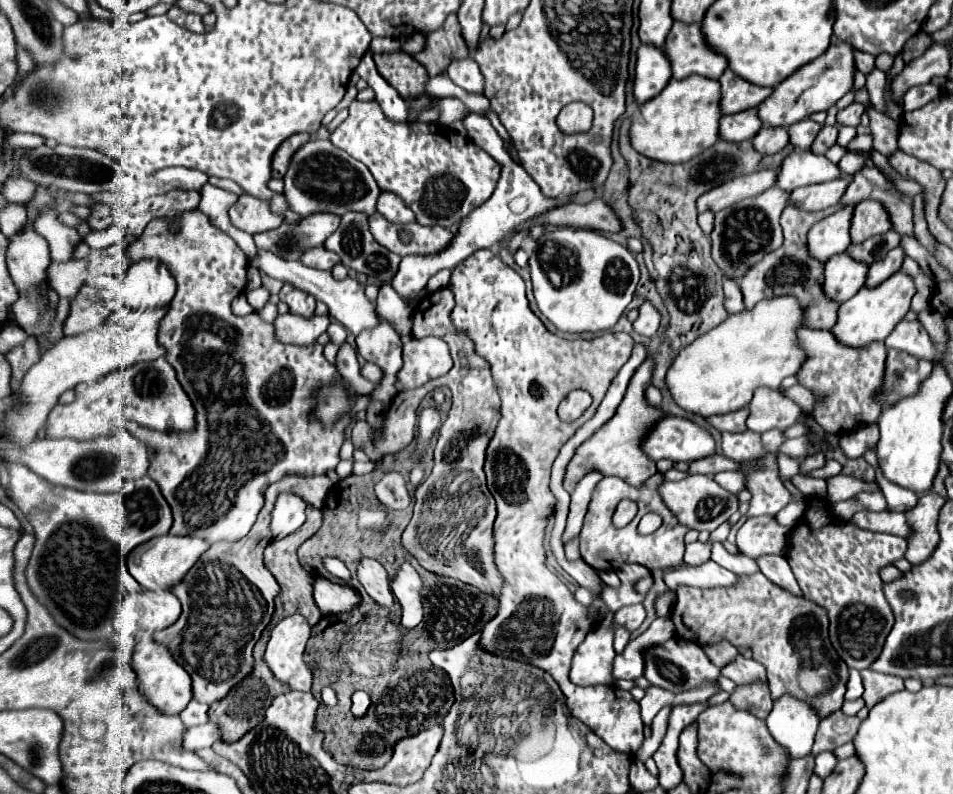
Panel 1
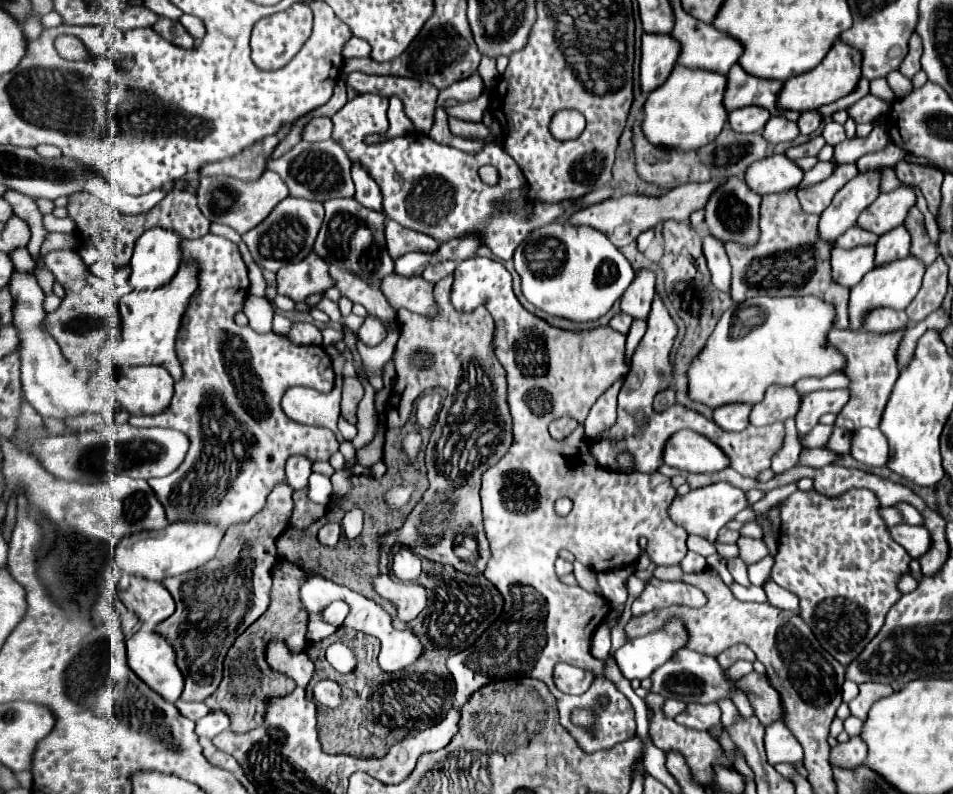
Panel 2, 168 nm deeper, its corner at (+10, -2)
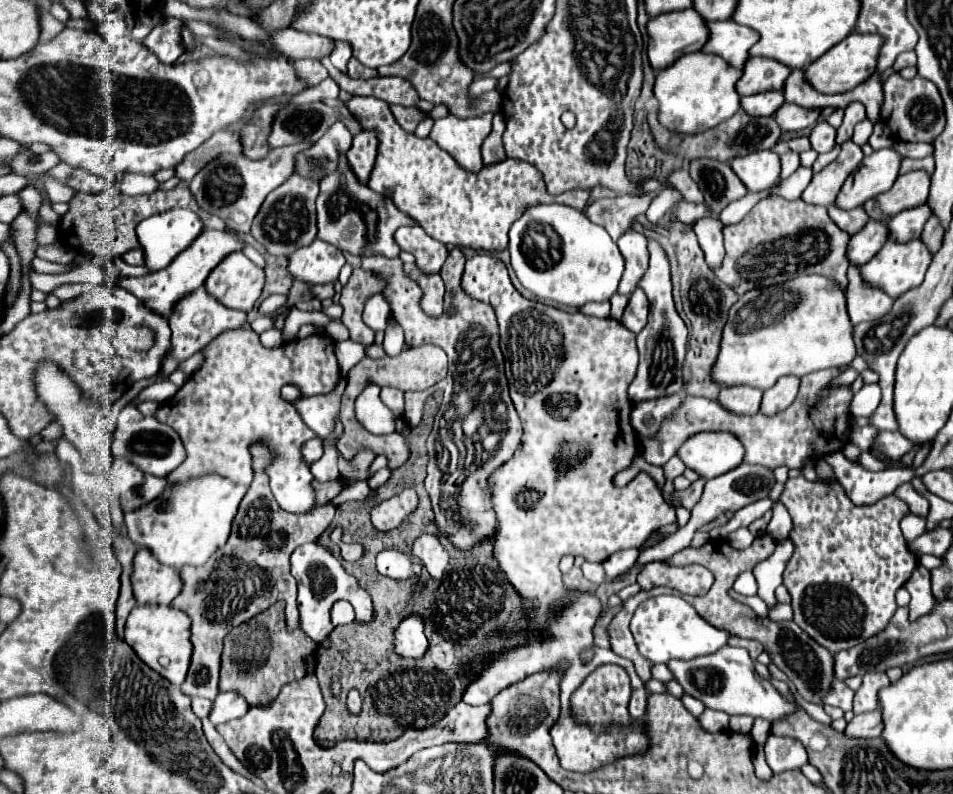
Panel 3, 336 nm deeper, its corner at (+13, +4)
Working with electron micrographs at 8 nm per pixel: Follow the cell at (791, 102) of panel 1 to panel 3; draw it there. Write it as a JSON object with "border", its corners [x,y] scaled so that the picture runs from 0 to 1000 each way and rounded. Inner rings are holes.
{"border":[[[892,42],[892,47],[888,47],[888,52],[879,54],[869,67],[865,67],[858,77],[854,77],[852,82],[846,84],[846,99],[860,117],[869,117],[869,120],[888,117],[888,115],[896,112],[898,107],[902,107],[905,102],[909,102],[911,97],[915,97],[915,92],[919,89],[919,79],[921,79],[921,59],[925,59],[925,47]]]}

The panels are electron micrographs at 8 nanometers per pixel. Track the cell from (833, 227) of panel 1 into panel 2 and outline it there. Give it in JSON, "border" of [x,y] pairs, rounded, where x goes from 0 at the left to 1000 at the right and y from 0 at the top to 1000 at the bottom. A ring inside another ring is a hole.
{"border":[[[910,215],[893,225],[861,268],[859,296],[868,306],[876,306],[891,286],[897,283],[901,268],[922,246],[922,218]]]}

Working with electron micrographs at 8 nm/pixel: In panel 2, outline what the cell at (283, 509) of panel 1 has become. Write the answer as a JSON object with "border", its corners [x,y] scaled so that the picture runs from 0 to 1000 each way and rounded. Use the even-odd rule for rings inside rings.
{"border":[[[305,576],[299,588],[299,606],[307,618],[322,613],[322,601],[326,598],[326,581],[322,576]]]}

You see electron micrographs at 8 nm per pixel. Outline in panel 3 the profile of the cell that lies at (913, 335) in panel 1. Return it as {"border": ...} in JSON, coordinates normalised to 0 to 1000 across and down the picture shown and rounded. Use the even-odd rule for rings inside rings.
{"border":[[[898,334],[890,336],[890,361],[888,361],[888,374],[890,374],[890,394],[896,409],[905,407],[905,404],[915,404],[915,402],[923,402],[928,399],[938,377],[930,369],[925,369],[925,364],[909,359],[909,354],[905,354],[902,339]]]}

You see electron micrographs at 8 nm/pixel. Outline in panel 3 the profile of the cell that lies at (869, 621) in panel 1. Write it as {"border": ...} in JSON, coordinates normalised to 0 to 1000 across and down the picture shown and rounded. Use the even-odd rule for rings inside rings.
{"border":[[[842,598],[825,606],[818,631],[827,641],[833,659],[829,676],[835,691],[823,719],[823,737],[831,752],[833,785],[873,825],[884,817],[892,817],[930,792],[940,770],[938,749],[955,729],[959,714],[963,712],[961,699],[953,691],[944,669],[944,656],[949,649],[953,649],[953,634],[934,623],[919,636],[898,639],[879,608],[850,608]]]}

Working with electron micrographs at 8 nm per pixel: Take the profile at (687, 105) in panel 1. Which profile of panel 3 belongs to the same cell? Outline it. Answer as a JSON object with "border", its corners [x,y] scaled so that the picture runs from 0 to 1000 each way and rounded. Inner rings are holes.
{"border":[[[732,64],[732,67],[722,67],[722,69],[714,72],[703,84],[690,89],[690,94],[688,94],[686,120],[693,127],[693,142],[690,142],[693,155],[711,168],[735,168],[735,165],[747,162],[749,157],[766,150],[776,137],[776,120],[772,115],[774,97],[779,97],[779,89],[770,87],[756,69]]]}

